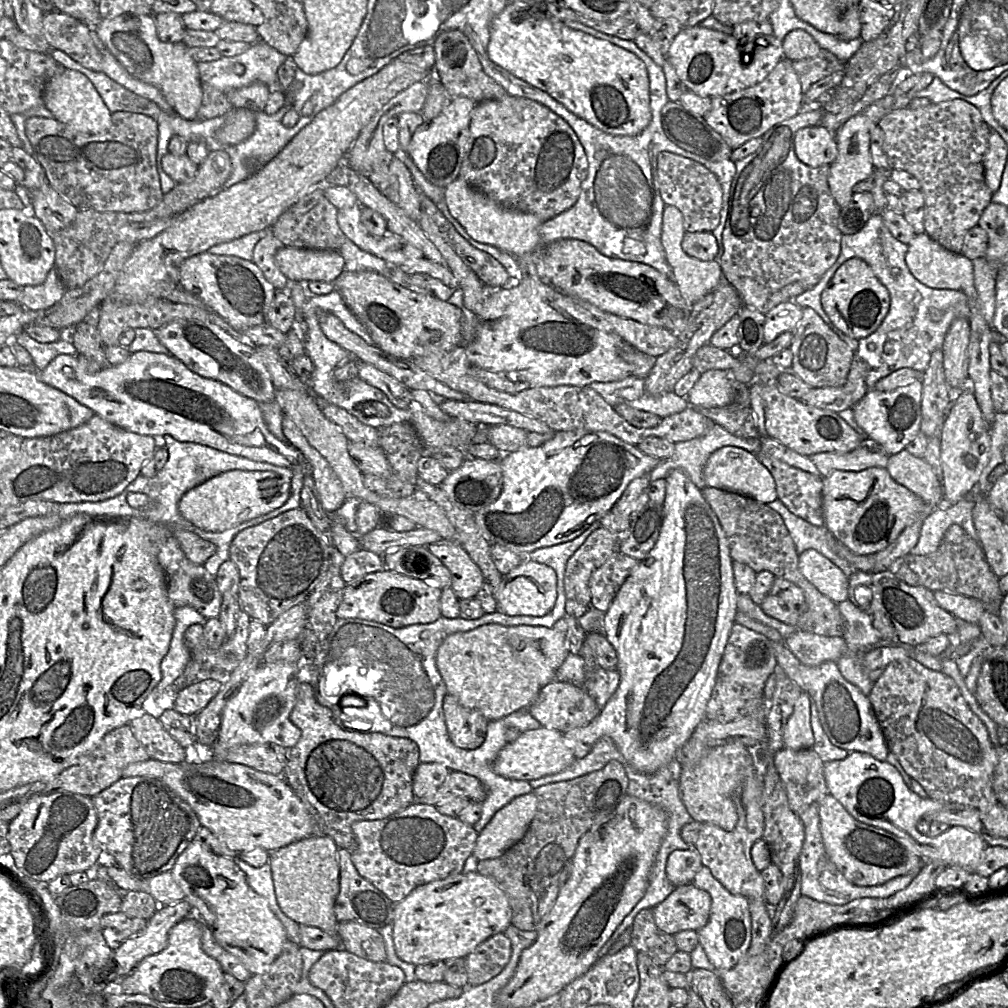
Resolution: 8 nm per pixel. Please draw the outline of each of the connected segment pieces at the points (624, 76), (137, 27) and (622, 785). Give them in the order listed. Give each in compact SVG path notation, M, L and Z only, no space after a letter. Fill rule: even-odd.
M521 1L508 2L505 8L492 19L490 24L490 40L487 47L487 53L490 60L516 77L547 92L557 101L565 105L571 112L609 134L633 136L641 133L645 128L647 128L651 122L652 113L650 108L649 77L645 63L631 51L619 47L607 40L568 27L565 22L553 17L548 10L546 11L545 18L535 18L529 12L529 8L530 6L528 6L527 3L522 3Z
M122 14L114 18L102 19L93 31L131 76L158 88L176 114L185 119L195 119L203 95L197 63L188 53L188 46L184 41L171 43L160 40L153 14Z
M617 760L603 768L567 781L555 782L535 788L537 798L535 815L525 835L500 857L478 861L477 871L494 880L505 892L512 911L511 924L522 931L538 929L545 915L553 907L559 892L570 876L572 861L579 839L597 820L612 814L627 794L628 777L624 766Z

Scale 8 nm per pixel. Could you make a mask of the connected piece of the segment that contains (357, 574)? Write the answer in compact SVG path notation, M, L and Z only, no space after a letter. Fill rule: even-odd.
M360 548L346 556L341 566L341 576L346 584L356 582L367 574L385 569L383 556Z

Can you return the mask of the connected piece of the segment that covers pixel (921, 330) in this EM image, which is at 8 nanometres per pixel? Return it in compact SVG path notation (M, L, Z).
M878 210L860 231L842 236L841 252L834 265L825 272L814 287L805 290L792 300L801 308L812 308L833 331L837 327L831 322L821 305L822 291L846 260L858 257L870 266L889 292L890 307L877 330L858 340L858 347L854 352L855 357L867 364L865 384L868 390L873 388L877 381L900 368L912 368L921 373L924 372L929 365L932 352L941 349L944 336L952 321L958 317L966 319L969 317L972 302L990 325L995 314L998 266L991 266L985 256L972 260L976 297L970 300L961 291L936 289L918 281L905 262L908 248L908 244L897 240L887 229L882 212Z

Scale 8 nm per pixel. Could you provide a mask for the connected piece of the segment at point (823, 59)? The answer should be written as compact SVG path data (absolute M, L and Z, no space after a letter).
M821 48L815 57L792 61L792 66L799 77L802 92L806 93L818 80L837 71L845 73L846 62L840 60L832 52Z

